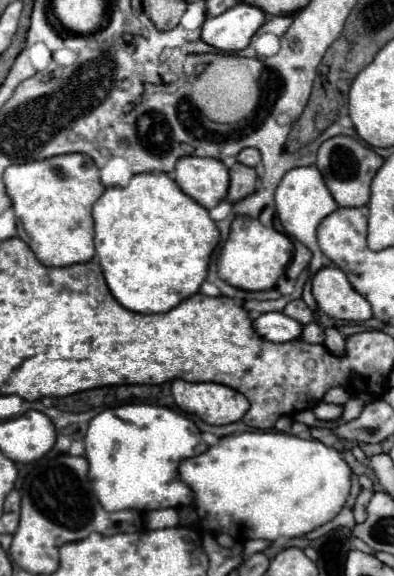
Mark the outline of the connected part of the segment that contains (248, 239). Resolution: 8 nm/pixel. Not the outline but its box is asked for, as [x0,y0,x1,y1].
[218,215,294,291]

